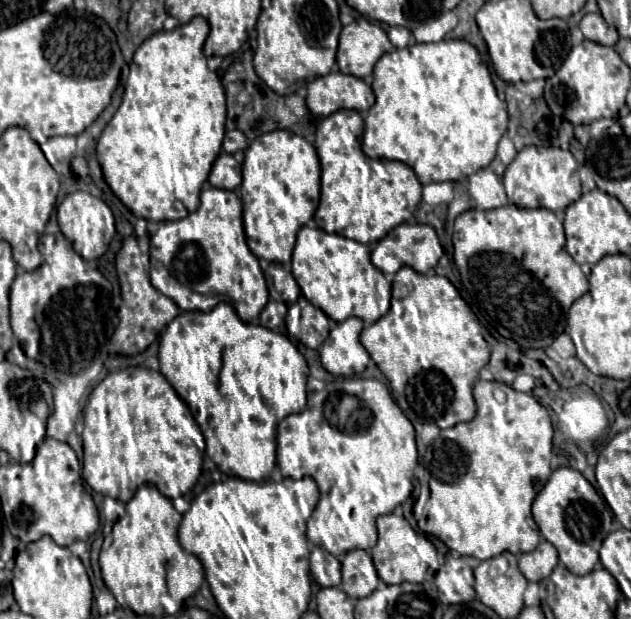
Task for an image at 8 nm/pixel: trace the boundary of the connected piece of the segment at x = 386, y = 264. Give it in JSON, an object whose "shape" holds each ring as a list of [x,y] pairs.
{"shape":[[[402,223],[394,227],[382,241],[376,243],[372,249],[372,263],[382,271],[382,273],[396,273],[402,265],[412,267],[418,273],[426,273],[428,269],[436,267],[438,259],[444,254],[444,249],[436,237],[436,231],[430,225],[412,225],[412,223]]]}

